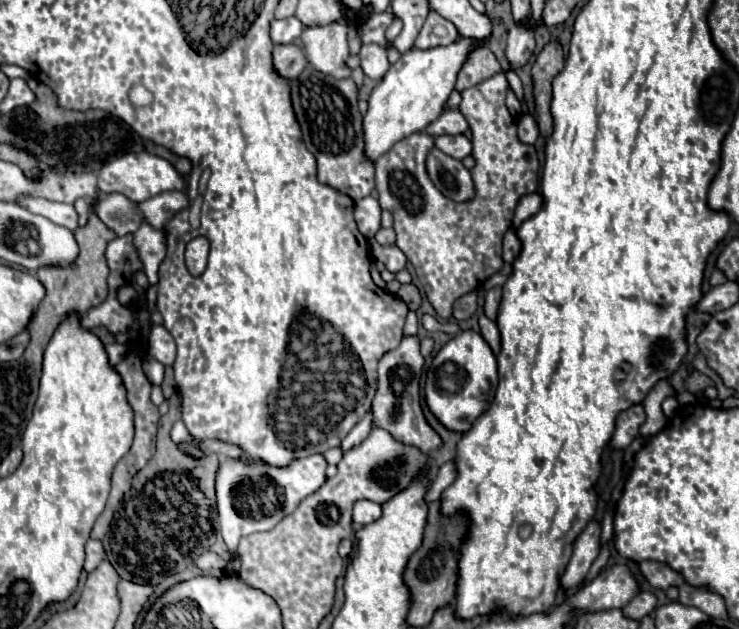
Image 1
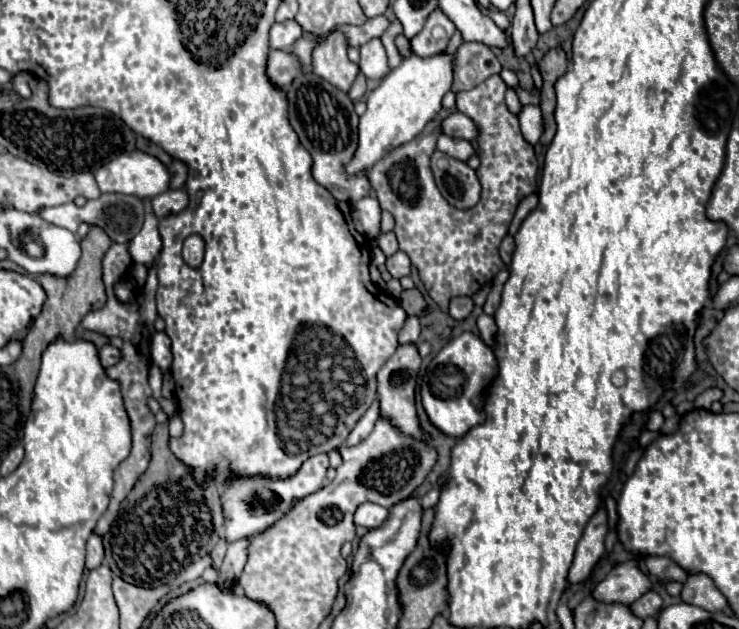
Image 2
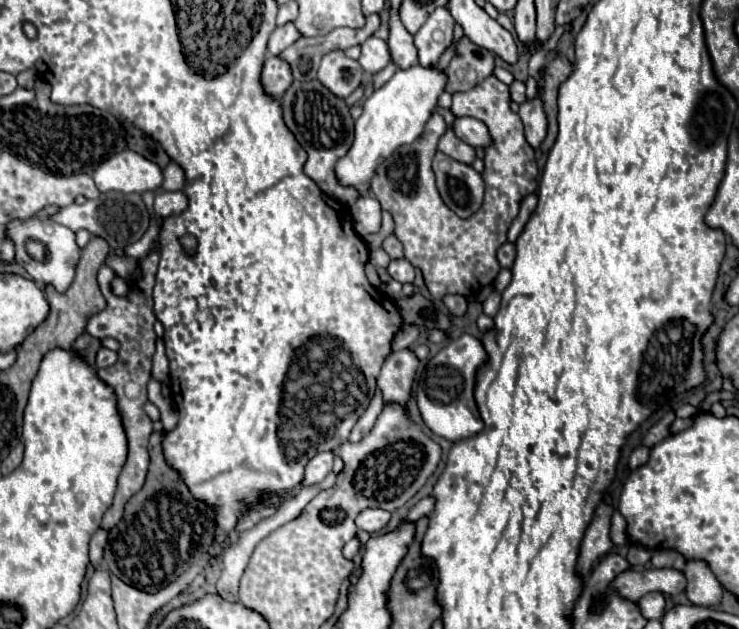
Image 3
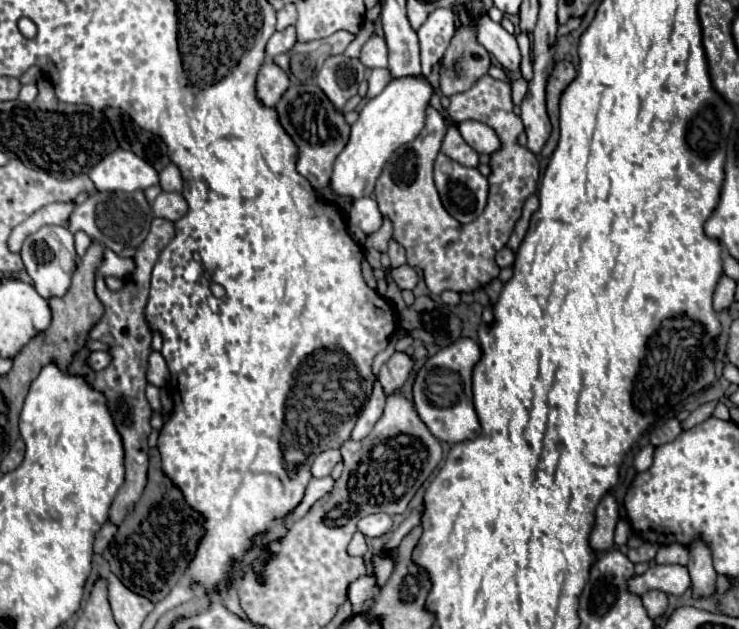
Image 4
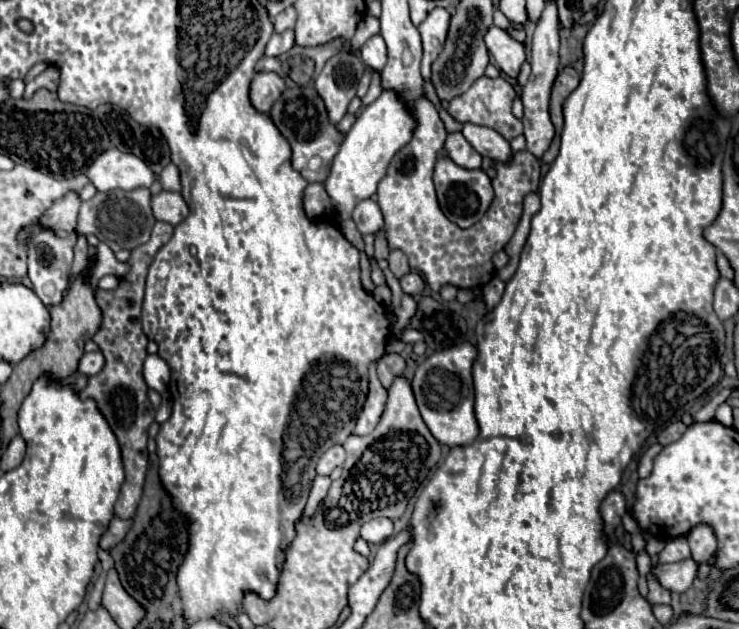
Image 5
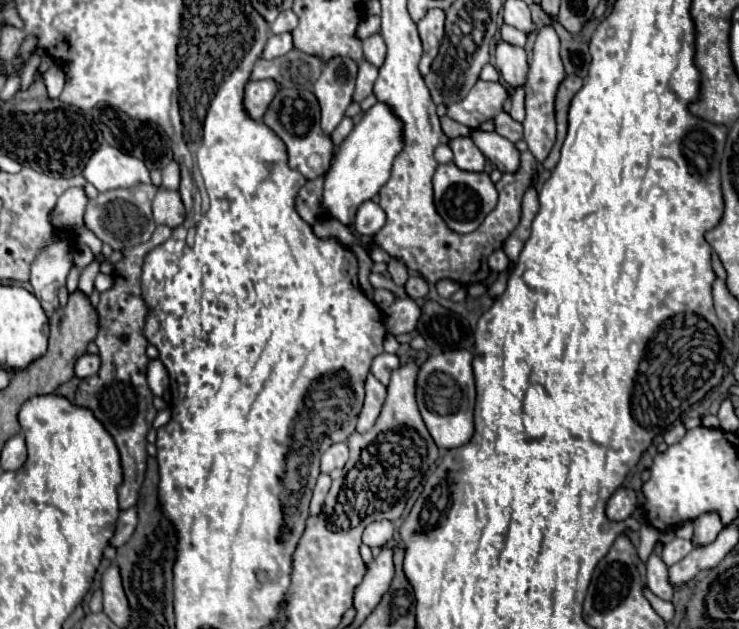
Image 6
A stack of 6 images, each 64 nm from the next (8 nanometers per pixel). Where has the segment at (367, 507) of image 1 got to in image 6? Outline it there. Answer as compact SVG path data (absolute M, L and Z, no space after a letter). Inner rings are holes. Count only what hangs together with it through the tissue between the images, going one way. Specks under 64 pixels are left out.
M380 520L380 522L372 522L366 526L362 542L370 548L384 548L394 536L394 526L388 520Z

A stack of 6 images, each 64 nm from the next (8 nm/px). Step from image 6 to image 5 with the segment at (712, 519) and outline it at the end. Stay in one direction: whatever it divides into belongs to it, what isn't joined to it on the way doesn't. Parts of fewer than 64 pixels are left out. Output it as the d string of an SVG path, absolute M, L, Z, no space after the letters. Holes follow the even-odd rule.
M698 524L690 530L688 534L688 544L692 550L692 558L700 564L700 572L698 576L708 576L708 572L712 570L712 566L708 566L708 556L712 556L712 552L716 550L716 534L714 528L710 524Z

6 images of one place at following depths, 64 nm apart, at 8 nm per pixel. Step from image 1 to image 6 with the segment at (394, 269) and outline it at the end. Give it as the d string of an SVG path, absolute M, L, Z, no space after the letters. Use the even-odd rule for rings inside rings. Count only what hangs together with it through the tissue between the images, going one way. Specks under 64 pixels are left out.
M410 276L404 288L410 294L410 298L426 298L428 296L428 282L422 276Z

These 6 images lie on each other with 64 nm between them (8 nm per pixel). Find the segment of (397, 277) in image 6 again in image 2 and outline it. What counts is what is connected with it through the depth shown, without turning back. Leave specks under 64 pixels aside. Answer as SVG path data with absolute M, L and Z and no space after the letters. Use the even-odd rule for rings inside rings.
M394 232L380 234L380 236L378 236L378 246L380 246L380 250L382 250L386 256L396 254L396 252L398 252L398 240L396 240Z

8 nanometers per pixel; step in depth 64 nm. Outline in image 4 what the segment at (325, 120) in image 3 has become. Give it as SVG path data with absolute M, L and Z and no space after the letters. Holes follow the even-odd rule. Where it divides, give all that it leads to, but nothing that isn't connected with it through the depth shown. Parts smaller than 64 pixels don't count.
M294 84L290 86L280 102L276 104L278 120L286 134L294 140L298 148L298 162L296 170L318 190L322 190L326 196L334 200L334 194L330 190L330 174L332 174L332 164L334 158L342 152L344 144L348 142L350 136L350 126L344 124L344 116L332 108L324 92L316 88L316 84Z

